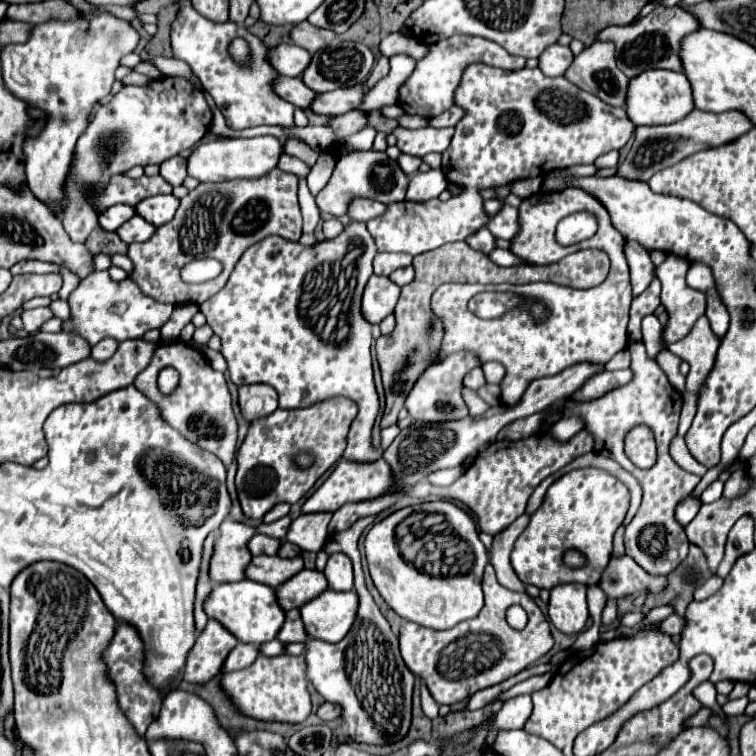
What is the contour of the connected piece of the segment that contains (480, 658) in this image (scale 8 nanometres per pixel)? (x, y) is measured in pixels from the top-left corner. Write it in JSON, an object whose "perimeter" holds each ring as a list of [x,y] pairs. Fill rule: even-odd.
{"perimeter":[[[491,565],[485,567],[483,591],[485,607],[481,609],[481,613],[475,619],[459,623],[453,629],[437,631],[411,621],[403,621],[401,625],[401,657],[415,675],[425,679],[431,695],[439,705],[453,705],[467,699],[479,689],[491,687],[517,675],[553,647],[553,635],[541,609],[531,601],[527,593],[513,593],[501,587]],[[511,605],[521,605],[529,615],[529,623],[523,631],[509,627],[509,623],[505,621],[505,611]]]}

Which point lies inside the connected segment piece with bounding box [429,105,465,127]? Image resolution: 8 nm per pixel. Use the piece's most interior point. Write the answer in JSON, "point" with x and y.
{"point":[450,118]}

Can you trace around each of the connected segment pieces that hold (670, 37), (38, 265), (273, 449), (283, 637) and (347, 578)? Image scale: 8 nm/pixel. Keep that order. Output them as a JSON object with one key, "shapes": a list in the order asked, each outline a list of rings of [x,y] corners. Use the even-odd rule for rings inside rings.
{"shapes":[[[[657,7],[653,13],[649,13],[645,19],[637,21],[635,25],[607,27],[603,33],[599,33],[599,41],[615,41],[617,67],[627,77],[637,77],[639,73],[653,67],[683,71],[683,63],[679,57],[681,41],[699,29],[701,29],[701,23],[691,11],[685,11],[681,7]]],[[[29,259],[29,261],[15,263],[9,271],[13,275],[21,275],[21,273],[57,273],[57,265],[55,263],[47,263],[47,261]]],[[[329,399],[325,403],[317,403],[317,407],[293,409],[293,411],[277,409],[267,417],[255,419],[237,453],[239,469],[237,469],[235,483],[237,483],[237,493],[239,493],[243,513],[251,519],[261,519],[273,505],[281,501],[297,503],[315,485],[315,481],[341,459],[341,451],[345,449],[345,439],[347,439],[347,431],[349,431],[349,423],[353,421],[353,415],[357,415],[355,403],[349,403],[349,399]],[[301,453],[313,457],[313,463],[309,467],[297,465],[297,455]]],[[[291,609],[287,611],[287,621],[285,627],[279,631],[279,641],[281,643],[303,643],[309,639],[309,633],[305,631],[305,625],[301,621],[299,609]]],[[[331,553],[325,565],[325,577],[329,587],[335,591],[351,591],[353,589],[353,567],[351,559],[345,553]]]]}

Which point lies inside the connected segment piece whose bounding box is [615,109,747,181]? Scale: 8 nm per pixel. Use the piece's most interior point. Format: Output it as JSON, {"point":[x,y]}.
{"point":[654,148]}

